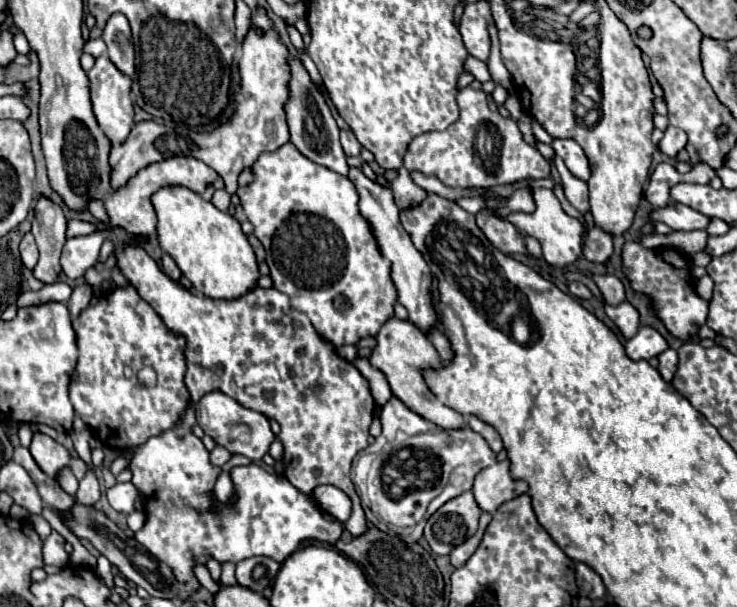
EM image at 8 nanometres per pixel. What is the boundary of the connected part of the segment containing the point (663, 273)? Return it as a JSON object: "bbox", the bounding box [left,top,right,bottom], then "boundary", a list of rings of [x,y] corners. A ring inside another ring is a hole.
{"bbox":[623,242,709,340],"boundary":[[[627,242],[623,246],[623,272],[631,280],[635,292],[645,292],[653,298],[659,318],[673,336],[681,340],[691,340],[705,324],[709,302],[695,292],[689,278],[689,262],[683,254],[675,250],[649,250],[641,244]]]}

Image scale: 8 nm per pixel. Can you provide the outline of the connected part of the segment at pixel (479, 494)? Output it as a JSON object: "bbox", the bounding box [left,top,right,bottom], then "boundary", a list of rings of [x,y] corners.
{"bbox":[473,460,529,514],"boundary":[[[503,460],[489,468],[483,468],[475,476],[473,494],[481,510],[493,514],[503,502],[517,498],[519,494],[525,494],[529,490],[529,484],[525,480],[511,478],[509,466],[509,460]]]}

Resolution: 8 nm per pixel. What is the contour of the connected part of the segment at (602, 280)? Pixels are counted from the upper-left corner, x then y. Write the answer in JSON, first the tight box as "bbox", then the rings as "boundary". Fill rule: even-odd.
{"bbox":[592,275,625,306],"boundary":[[[594,275],[592,278],[593,282],[597,284],[597,288],[601,290],[605,304],[609,304],[609,306],[617,306],[617,304],[621,304],[621,302],[625,300],[623,282],[621,282],[619,278],[615,278],[615,275]]]}

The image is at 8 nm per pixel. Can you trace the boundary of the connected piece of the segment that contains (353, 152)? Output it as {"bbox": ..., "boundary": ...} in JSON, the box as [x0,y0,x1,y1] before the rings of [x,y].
{"bbox":[341,130,363,156],"boundary":[[[341,130],[341,144],[343,144],[343,150],[345,150],[347,156],[359,156],[361,150],[363,150],[363,146],[359,144],[359,140],[355,138],[353,132]]]}

